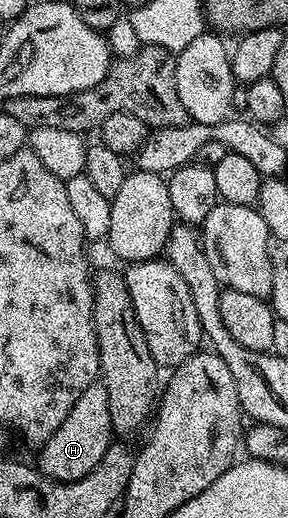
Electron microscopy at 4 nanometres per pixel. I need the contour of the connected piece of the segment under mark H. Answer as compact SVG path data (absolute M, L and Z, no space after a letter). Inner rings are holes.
M97 380L78 396L74 408L70 408L66 420L62 420L62 428L46 440L44 446L39 447L40 462L38 468L41 473L57 482L76 482L82 476L88 475L94 467L106 456L106 450L114 442L111 428L109 395L103 381Z

